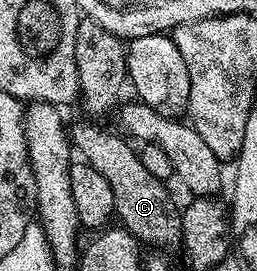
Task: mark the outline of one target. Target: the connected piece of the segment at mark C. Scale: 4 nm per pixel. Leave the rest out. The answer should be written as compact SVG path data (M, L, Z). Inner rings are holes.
M86 122L70 128L70 144L95 171L107 179L115 200L114 214L120 219L118 222L122 228L142 244L178 248L182 237L181 213L164 186L164 180L144 167L138 150L124 136L103 129L96 122Z

